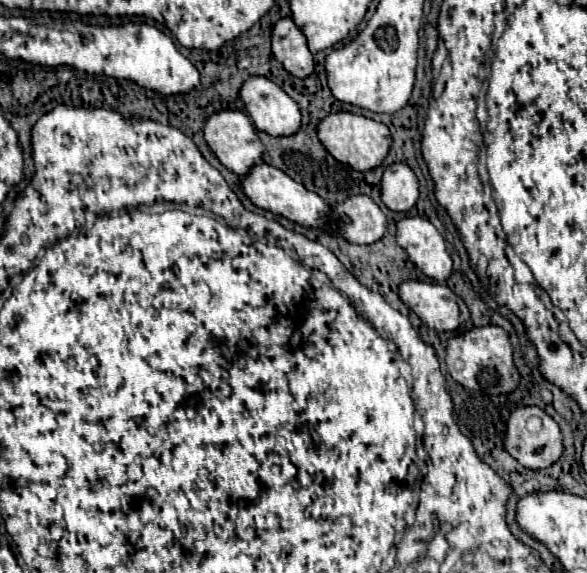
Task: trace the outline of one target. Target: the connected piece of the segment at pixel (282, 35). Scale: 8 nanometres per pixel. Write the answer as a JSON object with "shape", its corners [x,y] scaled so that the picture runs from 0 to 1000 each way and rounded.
{"shape":[[[480,31],[463,52],[463,91],[474,108],[504,136],[525,136],[535,122],[535,101],[521,80],[521,63],[497,38]]]}

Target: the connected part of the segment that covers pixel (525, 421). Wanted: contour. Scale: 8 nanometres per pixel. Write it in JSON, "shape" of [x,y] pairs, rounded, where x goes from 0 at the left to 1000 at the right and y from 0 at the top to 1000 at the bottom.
{"shape":[[[896,709],[896,712],[879,712],[869,723],[865,747],[862,747],[862,785],[896,817],[917,820],[917,817],[934,817],[940,813],[954,796],[957,796],[957,754],[954,743],[944,736],[940,726],[934,726],[923,712],[917,709]]]}

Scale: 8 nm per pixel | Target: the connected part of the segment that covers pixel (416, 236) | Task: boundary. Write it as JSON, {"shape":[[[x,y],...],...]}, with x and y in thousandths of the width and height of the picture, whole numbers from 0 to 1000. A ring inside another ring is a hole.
{"shape":[[[716,377],[685,380],[675,391],[675,419],[692,433],[698,454],[733,485],[756,492],[770,478],[770,450],[756,412],[743,394]]]}

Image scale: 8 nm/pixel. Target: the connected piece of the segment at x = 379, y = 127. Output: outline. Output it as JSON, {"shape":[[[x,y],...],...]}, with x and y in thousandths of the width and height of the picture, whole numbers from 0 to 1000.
{"shape":[[[572,195],[572,199],[555,202],[549,216],[542,220],[542,241],[576,283],[596,286],[603,297],[617,297],[617,300],[637,297],[641,290],[647,290],[654,276],[661,272],[661,262],[668,251],[668,237],[658,216],[641,213],[634,206],[606,202],[596,195]]]}

